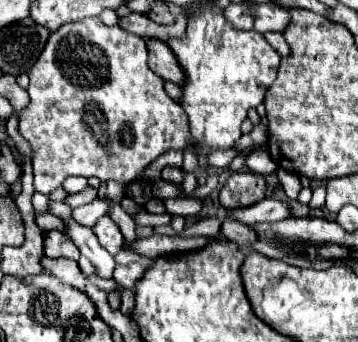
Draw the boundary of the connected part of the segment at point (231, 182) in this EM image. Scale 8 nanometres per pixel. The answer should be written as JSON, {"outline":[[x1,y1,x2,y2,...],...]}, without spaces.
{"outline":[[234,173,226,181,226,189,220,189,220,205,226,209,248,207,260,201,266,193,264,179,254,173]]}

